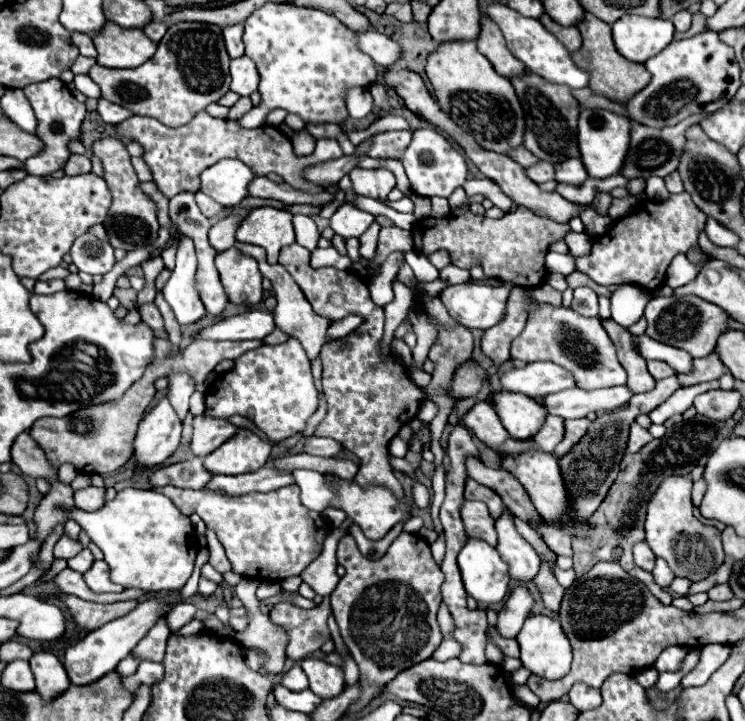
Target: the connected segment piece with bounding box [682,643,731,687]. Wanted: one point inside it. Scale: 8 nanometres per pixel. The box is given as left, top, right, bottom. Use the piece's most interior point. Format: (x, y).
(712, 656)

